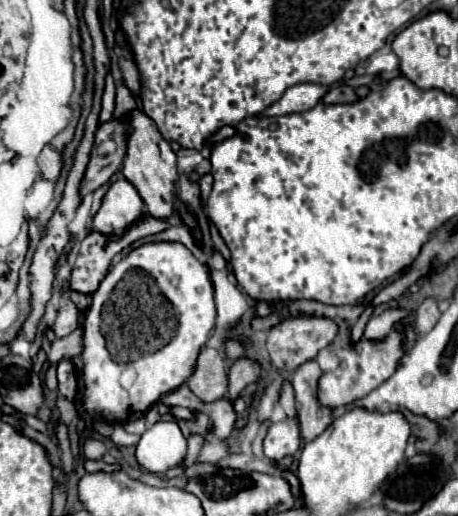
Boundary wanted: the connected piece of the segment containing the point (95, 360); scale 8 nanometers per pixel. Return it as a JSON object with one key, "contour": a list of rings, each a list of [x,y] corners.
{"contour":[[[142,243],[108,269],[98,289],[90,293],[90,297],[92,303],[82,321],[84,335],[80,357],[83,368],[77,372],[78,411],[88,413],[92,419],[112,423],[136,421],[144,417],[162,395],[186,383],[196,369],[198,353],[206,345],[216,323],[214,287],[208,269],[182,243]]]}

